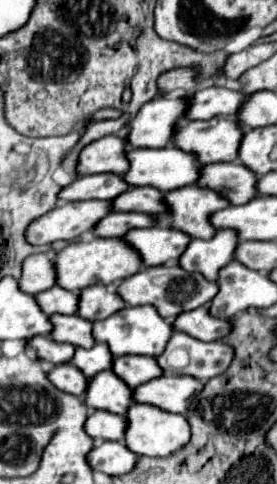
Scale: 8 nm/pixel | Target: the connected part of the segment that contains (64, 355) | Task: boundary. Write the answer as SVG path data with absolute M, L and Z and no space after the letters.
M35 336L35 338L31 338L29 346L33 346L37 350L41 360L47 360L47 362L53 362L53 364L71 362L73 352L75 352L73 344L55 342L51 336Z

